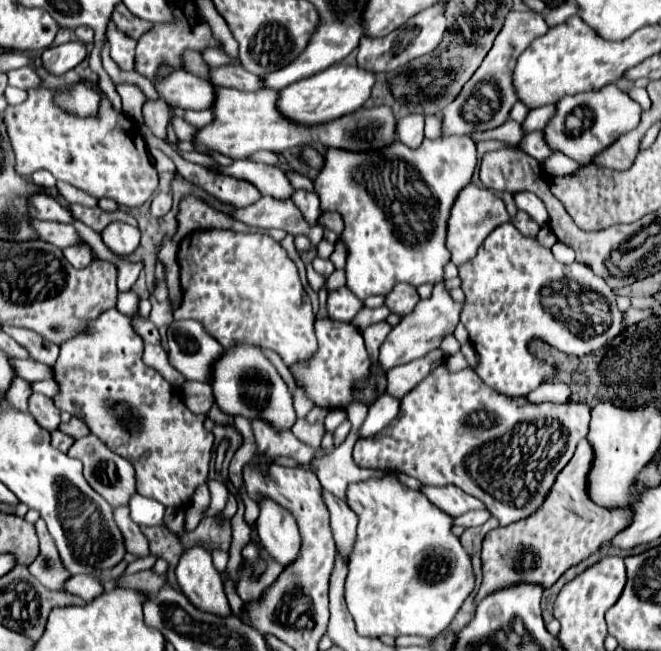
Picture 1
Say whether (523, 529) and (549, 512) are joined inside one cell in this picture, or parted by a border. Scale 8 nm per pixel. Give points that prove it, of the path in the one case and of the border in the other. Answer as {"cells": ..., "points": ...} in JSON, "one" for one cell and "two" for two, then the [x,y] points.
{"cells":"one","points":[[539,526]]}

